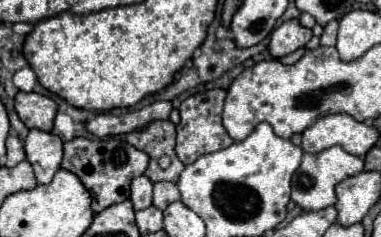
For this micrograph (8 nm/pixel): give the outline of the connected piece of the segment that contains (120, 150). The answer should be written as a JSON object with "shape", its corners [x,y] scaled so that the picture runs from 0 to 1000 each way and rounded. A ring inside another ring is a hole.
{"shape":[[[194,582],[168,599],[168,675],[163,709],[199,734],[220,793],[241,819],[241,886],[268,895],[273,878],[320,852],[341,827],[341,768],[352,743],[373,743],[394,667],[336,599],[320,591],[231,591],[231,582]]]}

